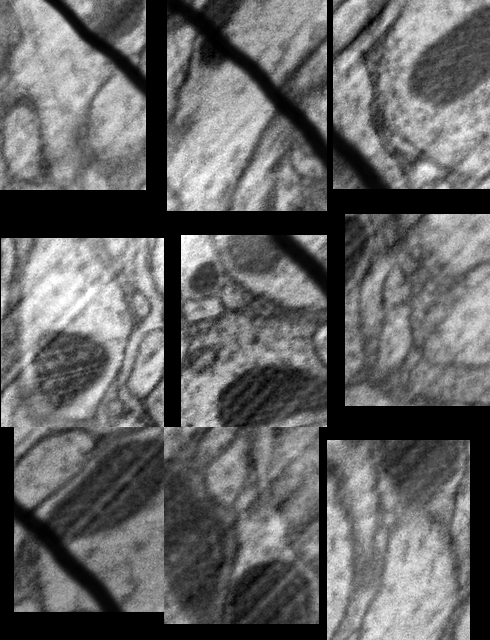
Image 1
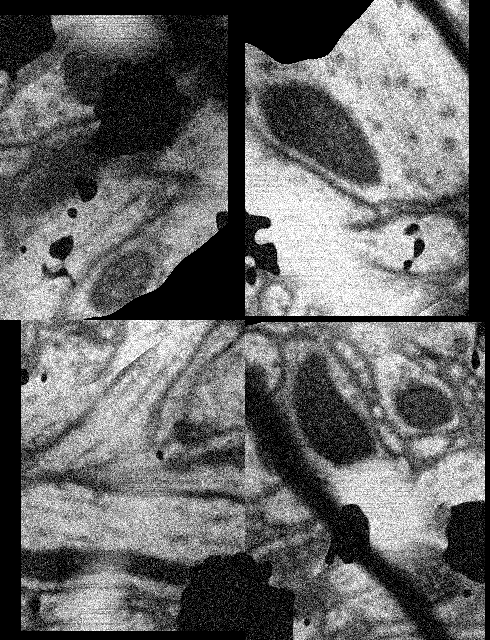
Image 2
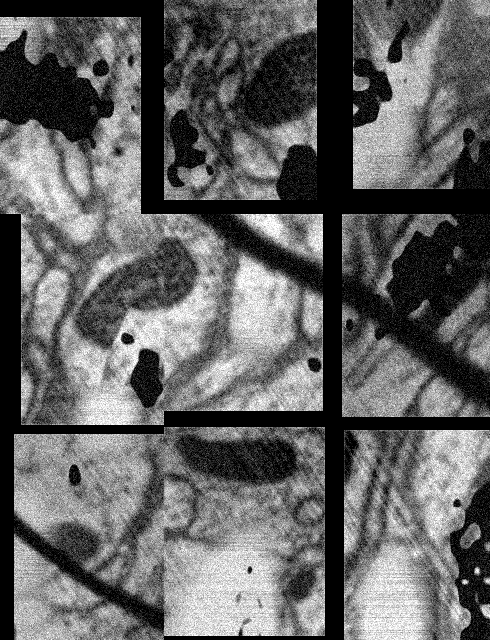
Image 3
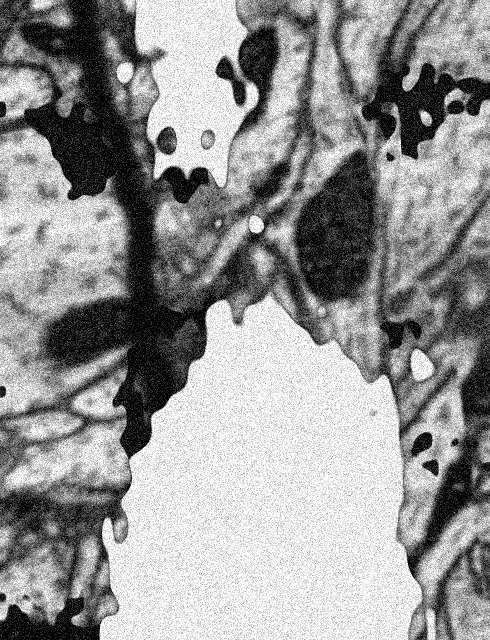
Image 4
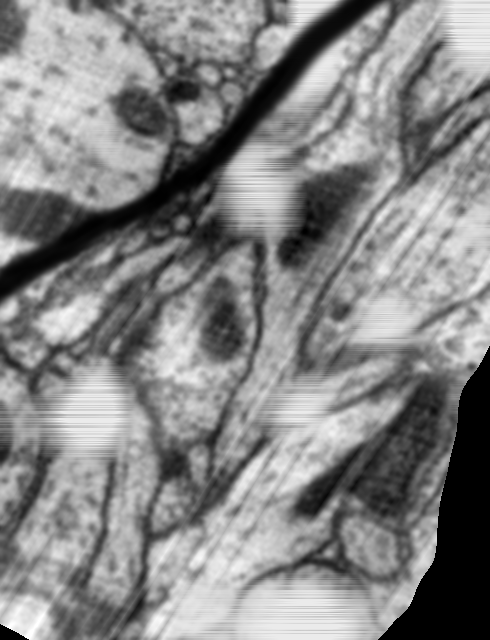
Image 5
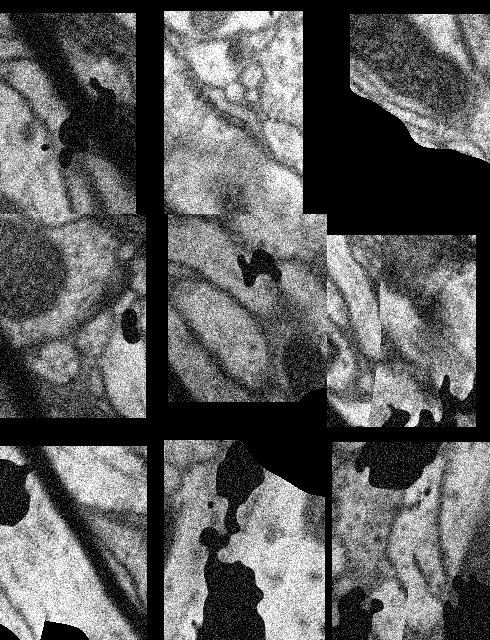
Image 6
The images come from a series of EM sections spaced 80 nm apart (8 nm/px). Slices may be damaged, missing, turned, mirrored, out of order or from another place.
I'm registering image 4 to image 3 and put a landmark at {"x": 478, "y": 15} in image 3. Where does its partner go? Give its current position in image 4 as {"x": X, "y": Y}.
{"x": 407, "y": 236}

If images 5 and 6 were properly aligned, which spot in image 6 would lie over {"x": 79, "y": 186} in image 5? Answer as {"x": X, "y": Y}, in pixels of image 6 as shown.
{"x": 178, "y": 571}

